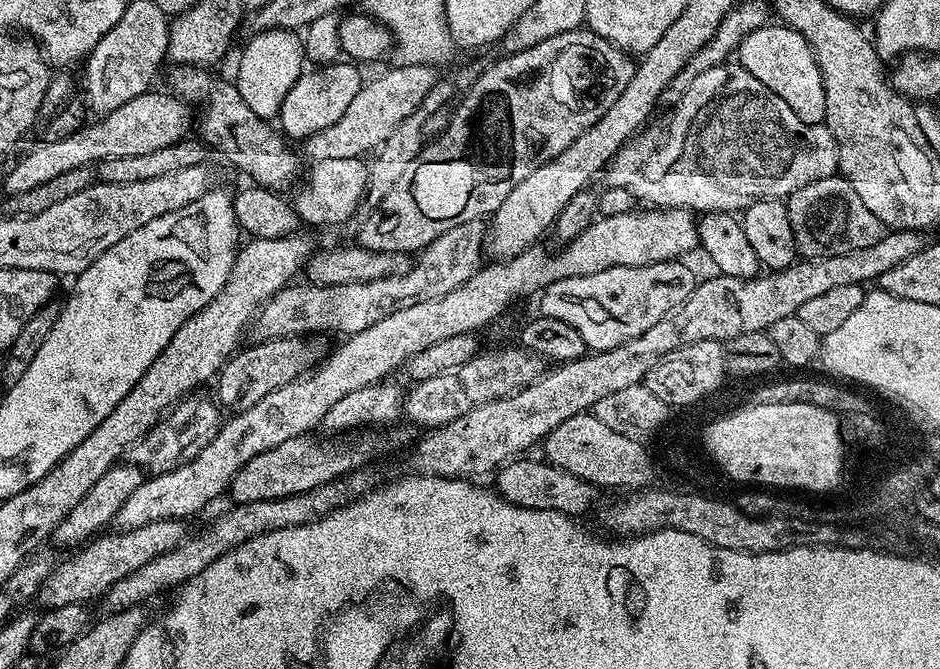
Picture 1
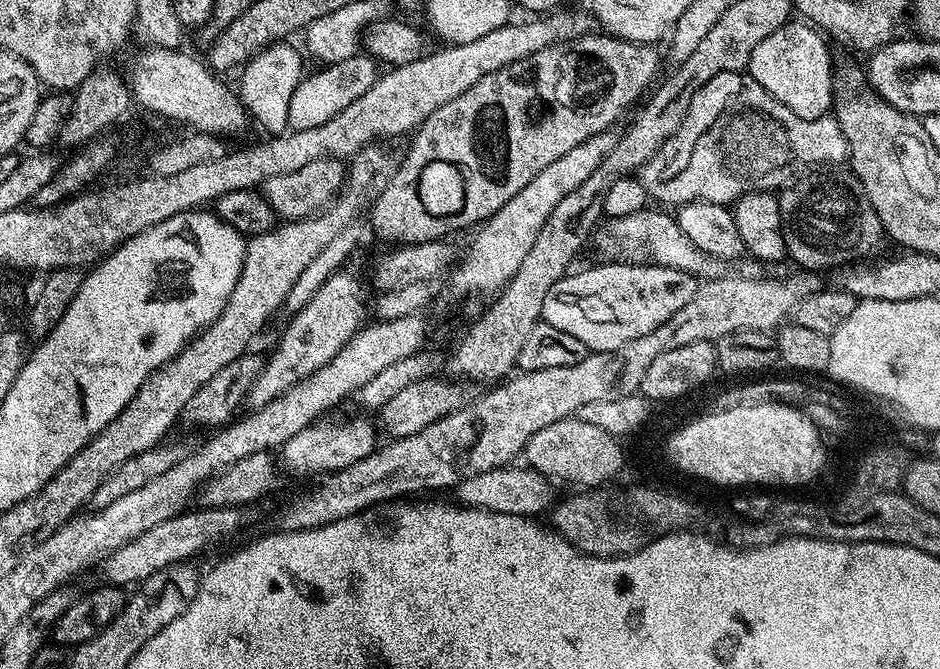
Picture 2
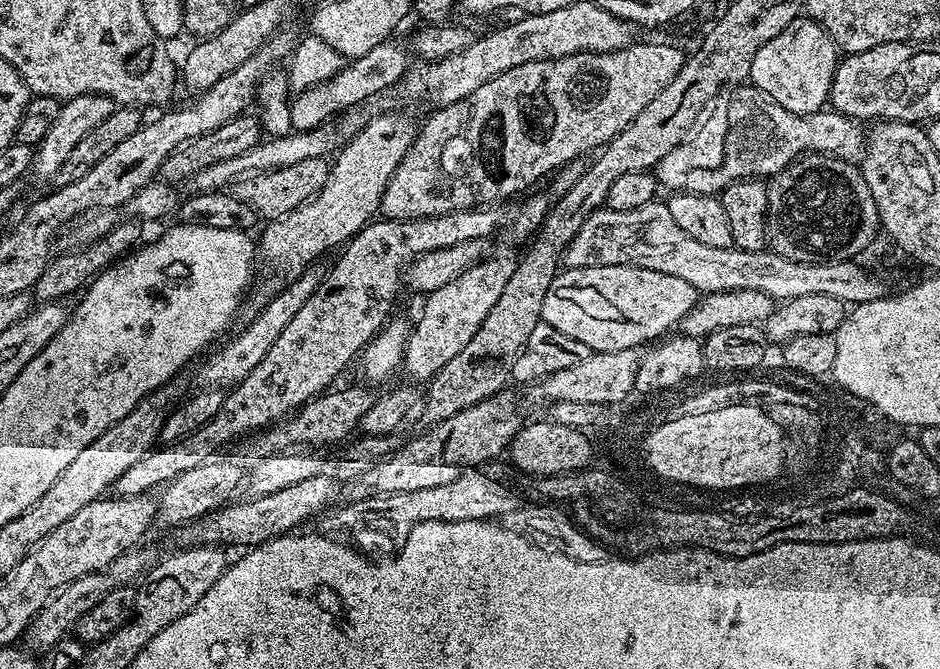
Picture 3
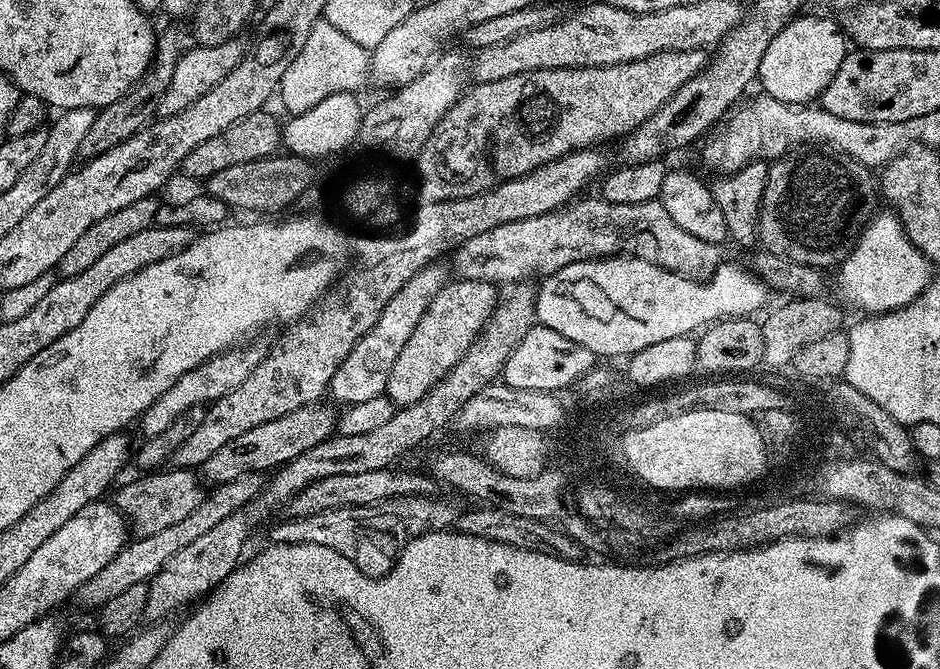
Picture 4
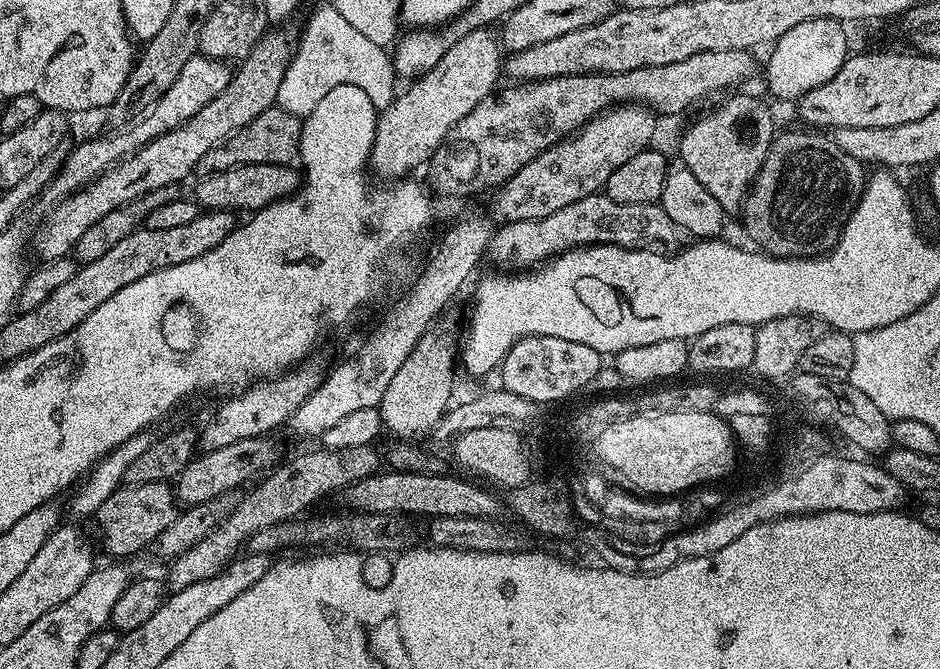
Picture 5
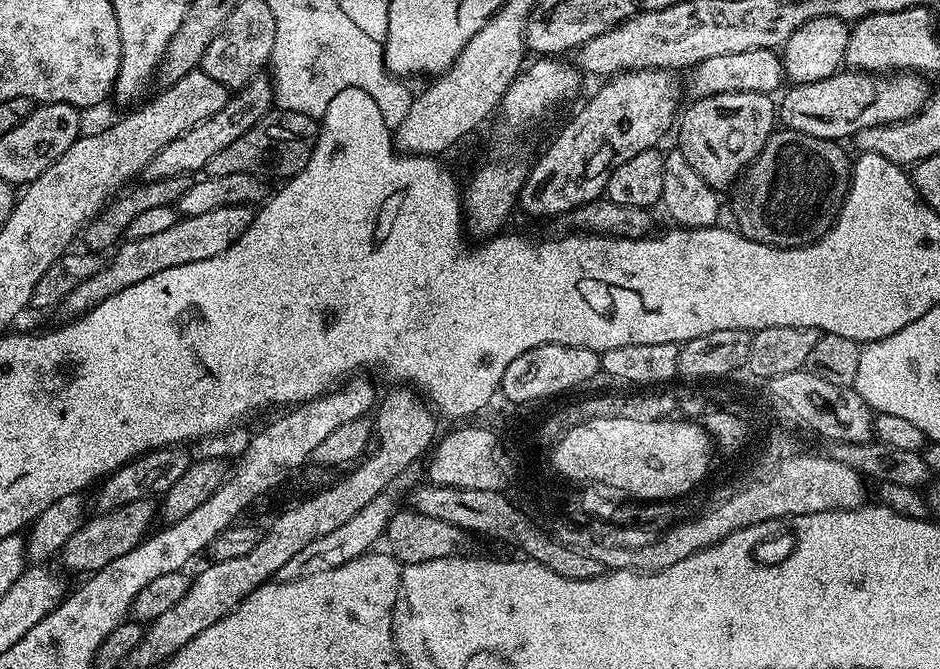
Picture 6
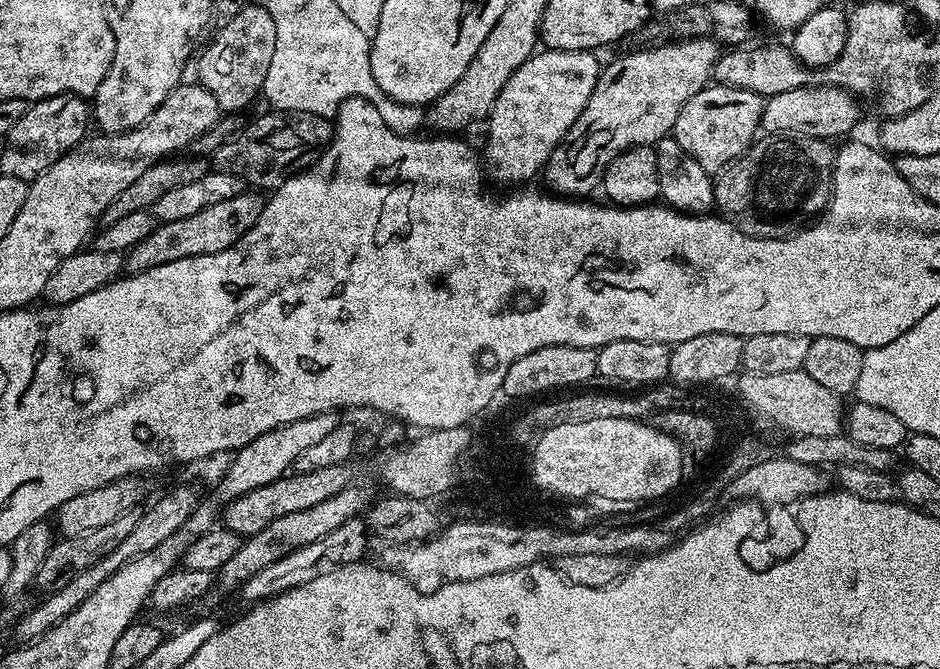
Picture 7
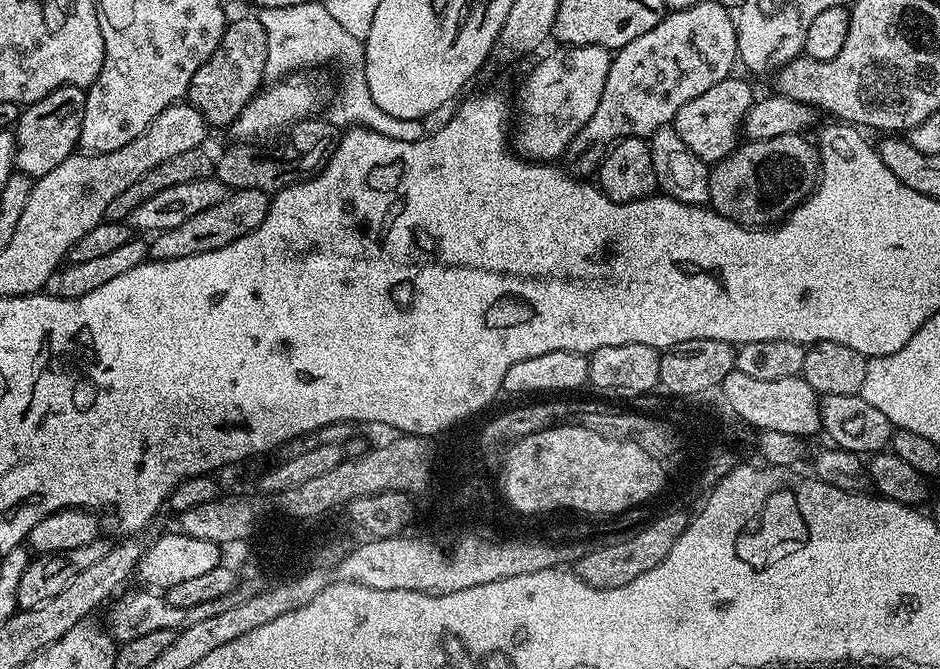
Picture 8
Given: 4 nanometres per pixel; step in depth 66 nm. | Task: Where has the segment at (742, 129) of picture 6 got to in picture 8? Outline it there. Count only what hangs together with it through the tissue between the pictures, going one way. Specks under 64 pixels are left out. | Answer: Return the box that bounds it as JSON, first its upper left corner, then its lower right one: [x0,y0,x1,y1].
[674,79,754,166]

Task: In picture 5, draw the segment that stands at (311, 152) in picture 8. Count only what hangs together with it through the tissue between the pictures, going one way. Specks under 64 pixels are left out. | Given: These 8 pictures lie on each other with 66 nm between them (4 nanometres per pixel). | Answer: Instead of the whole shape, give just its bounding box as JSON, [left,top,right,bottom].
[195,106,301,178]

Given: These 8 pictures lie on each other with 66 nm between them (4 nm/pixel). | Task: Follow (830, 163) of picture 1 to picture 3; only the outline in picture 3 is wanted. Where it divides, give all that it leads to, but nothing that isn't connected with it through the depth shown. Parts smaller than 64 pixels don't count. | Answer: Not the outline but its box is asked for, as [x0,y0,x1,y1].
[654,82,866,196]

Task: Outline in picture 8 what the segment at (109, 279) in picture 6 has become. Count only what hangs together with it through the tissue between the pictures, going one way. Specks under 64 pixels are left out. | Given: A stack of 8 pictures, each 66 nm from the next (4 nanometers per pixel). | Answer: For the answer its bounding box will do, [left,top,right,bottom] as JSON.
[150,188,269,259]

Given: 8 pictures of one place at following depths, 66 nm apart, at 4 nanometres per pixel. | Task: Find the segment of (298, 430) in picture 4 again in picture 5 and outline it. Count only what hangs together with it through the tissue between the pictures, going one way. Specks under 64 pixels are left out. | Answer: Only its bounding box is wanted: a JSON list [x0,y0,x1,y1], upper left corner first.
[176,436,277,506]

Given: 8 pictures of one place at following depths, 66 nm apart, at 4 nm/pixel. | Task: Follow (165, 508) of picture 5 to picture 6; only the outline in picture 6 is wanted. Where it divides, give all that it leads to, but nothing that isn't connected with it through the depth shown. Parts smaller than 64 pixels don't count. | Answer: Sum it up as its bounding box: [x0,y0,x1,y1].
[58,499,158,574]

